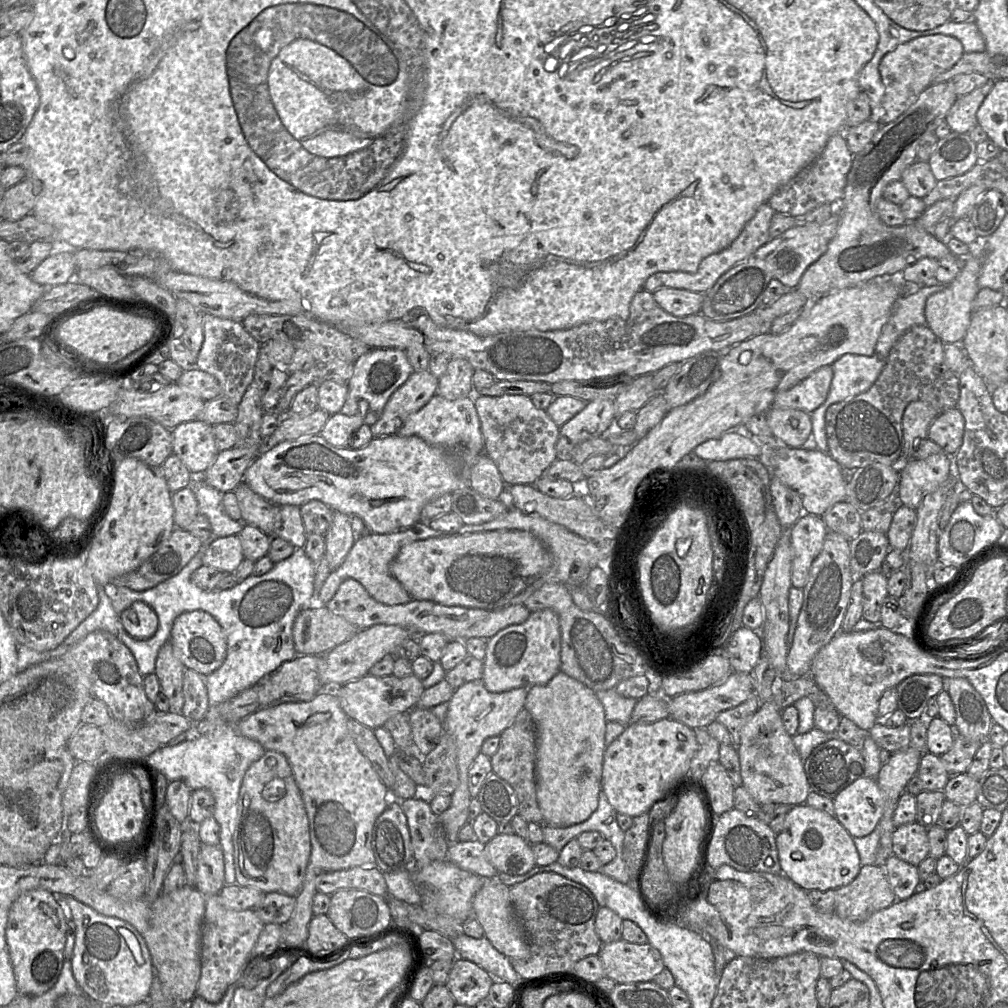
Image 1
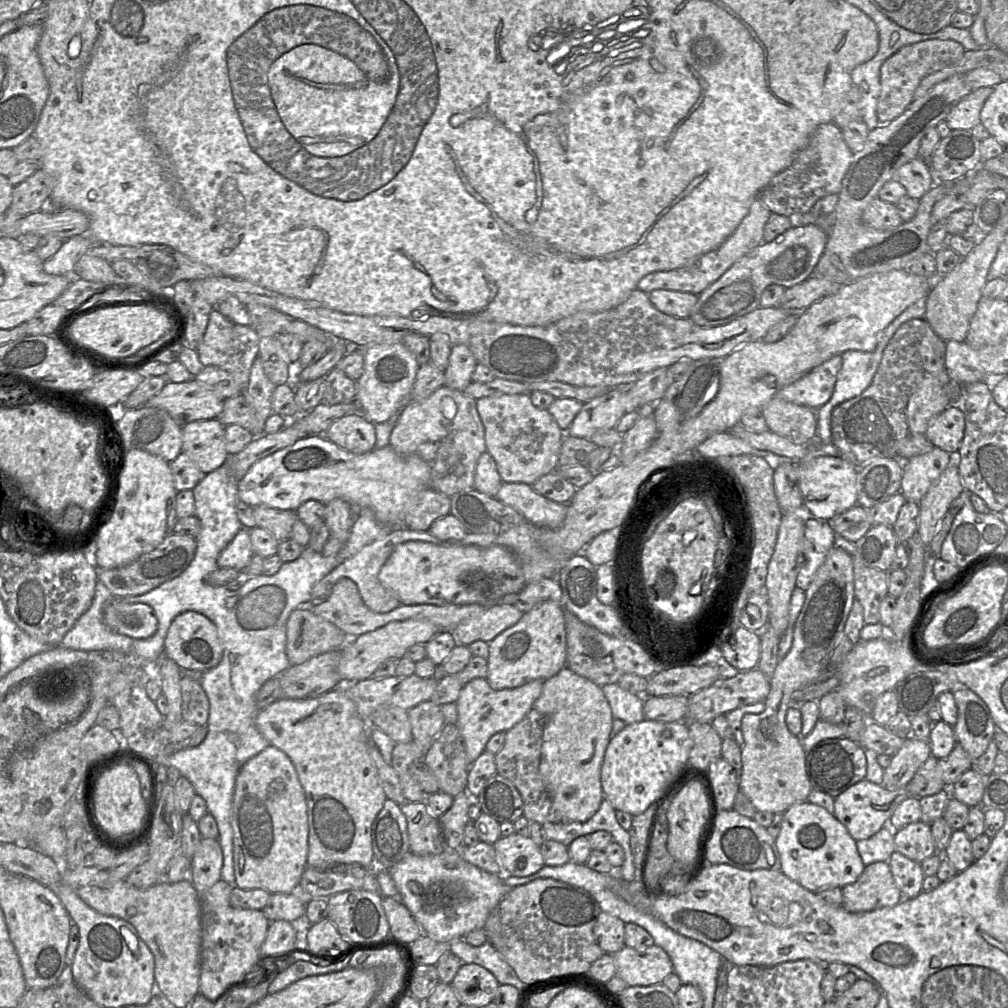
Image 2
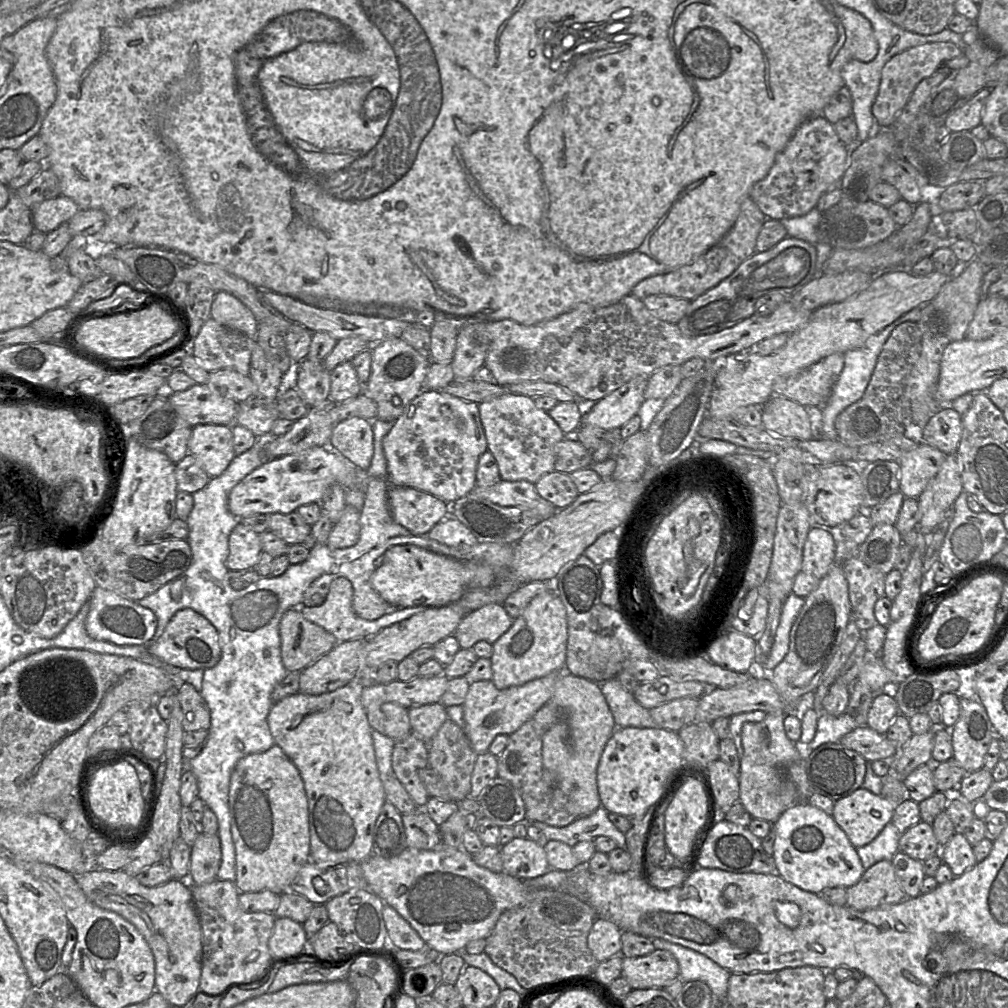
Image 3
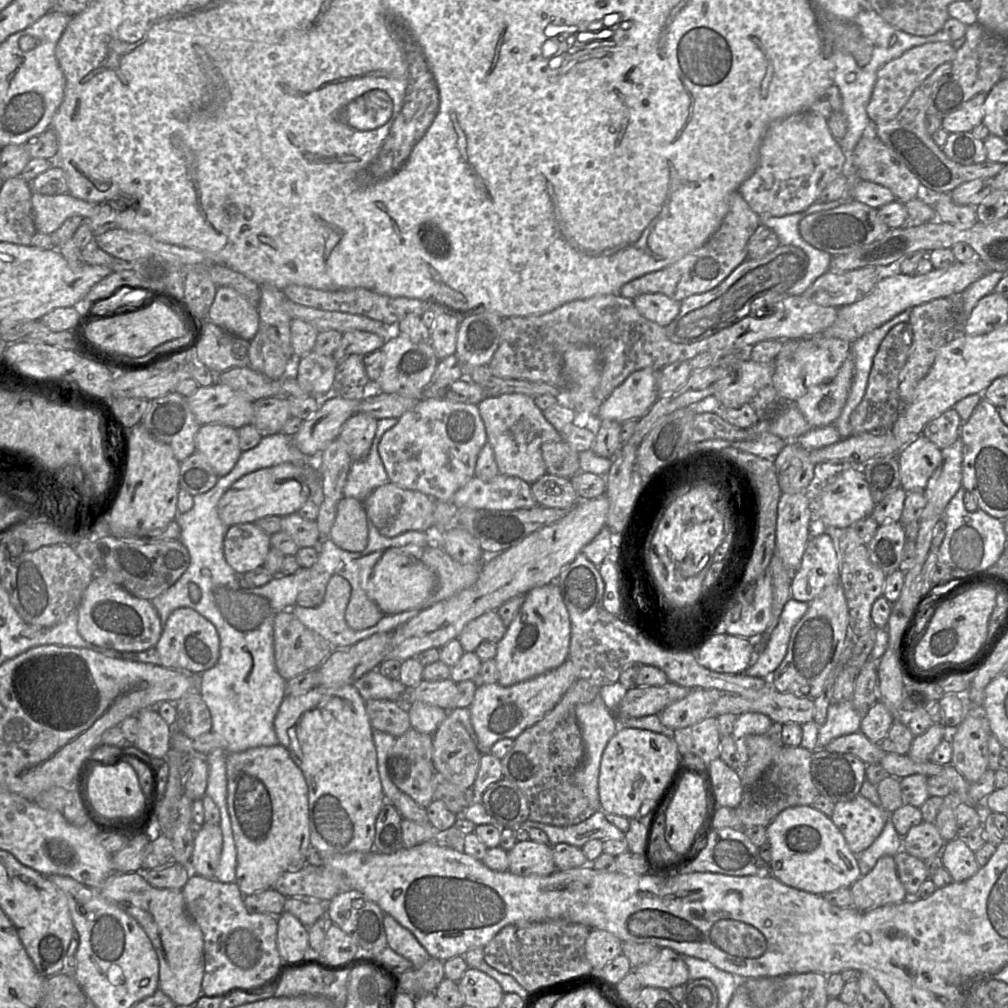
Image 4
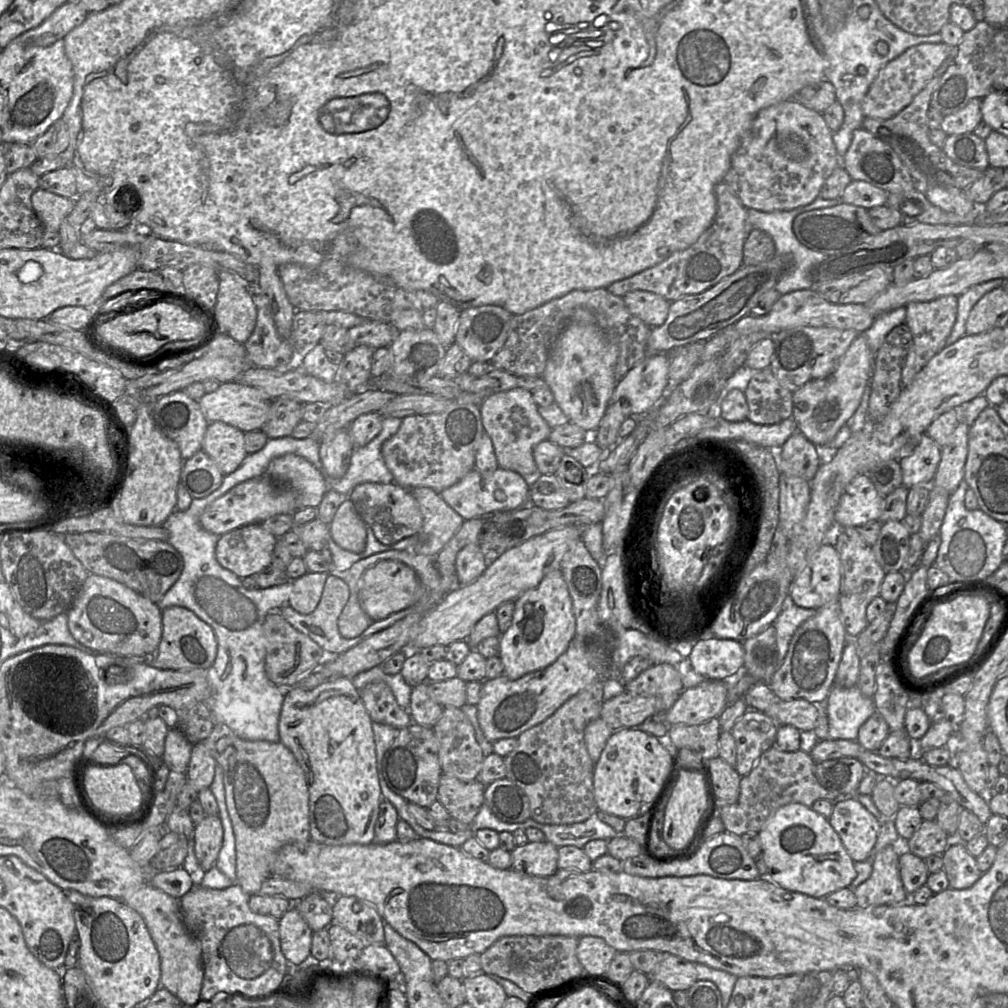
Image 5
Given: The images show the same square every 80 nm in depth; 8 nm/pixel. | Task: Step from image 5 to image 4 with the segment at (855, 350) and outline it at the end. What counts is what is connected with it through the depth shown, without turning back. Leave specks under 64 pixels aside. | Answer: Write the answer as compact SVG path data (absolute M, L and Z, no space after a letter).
M849 356L830 382L812 386L796 406L812 428L835 423L846 404L854 376L854 360Z

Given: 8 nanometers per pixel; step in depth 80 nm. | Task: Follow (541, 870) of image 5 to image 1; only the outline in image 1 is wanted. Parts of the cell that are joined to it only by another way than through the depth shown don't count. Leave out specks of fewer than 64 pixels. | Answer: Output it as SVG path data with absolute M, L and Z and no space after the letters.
M498 833L485 844L485 853L498 873L518 876L536 866L531 844L516 834Z

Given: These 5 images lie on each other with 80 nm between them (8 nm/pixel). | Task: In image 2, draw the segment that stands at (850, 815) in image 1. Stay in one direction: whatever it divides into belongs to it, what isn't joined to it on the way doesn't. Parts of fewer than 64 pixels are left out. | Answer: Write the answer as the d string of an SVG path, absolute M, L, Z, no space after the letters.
M863 779L835 798L833 815L847 828L855 841L865 840L888 825L896 807L910 797L913 795L908 795L905 787L888 790L882 784L878 785Z

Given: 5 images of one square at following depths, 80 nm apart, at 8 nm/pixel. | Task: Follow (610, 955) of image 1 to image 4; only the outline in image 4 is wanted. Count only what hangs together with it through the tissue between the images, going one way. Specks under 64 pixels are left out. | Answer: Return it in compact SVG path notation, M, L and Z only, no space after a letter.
M660 948L658 956L647 964L633 968L642 987L669 990L689 981L689 972L682 955L671 948Z

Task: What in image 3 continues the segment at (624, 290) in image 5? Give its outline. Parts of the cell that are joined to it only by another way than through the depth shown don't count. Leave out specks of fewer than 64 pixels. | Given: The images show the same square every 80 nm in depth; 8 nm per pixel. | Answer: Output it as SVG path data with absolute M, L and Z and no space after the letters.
M750 197L745 198L735 224L716 245L689 264L666 274L643 279L633 287L630 294L641 300L649 295L663 294L692 301L727 278L754 254L757 237L766 219L758 205Z

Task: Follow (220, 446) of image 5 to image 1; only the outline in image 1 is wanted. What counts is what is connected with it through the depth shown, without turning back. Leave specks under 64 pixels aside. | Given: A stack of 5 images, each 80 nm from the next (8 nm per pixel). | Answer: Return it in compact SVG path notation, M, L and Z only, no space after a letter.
M192 420L179 424L171 433L173 454L180 458L193 476L202 476L219 453L212 425Z

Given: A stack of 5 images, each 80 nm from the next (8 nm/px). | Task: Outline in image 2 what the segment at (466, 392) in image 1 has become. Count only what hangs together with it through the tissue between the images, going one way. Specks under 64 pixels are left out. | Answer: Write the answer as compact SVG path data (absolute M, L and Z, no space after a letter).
M462 344L452 346L448 366L444 371L444 386L463 392L472 382L476 365L477 361L467 346Z

